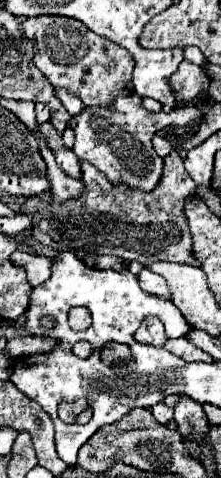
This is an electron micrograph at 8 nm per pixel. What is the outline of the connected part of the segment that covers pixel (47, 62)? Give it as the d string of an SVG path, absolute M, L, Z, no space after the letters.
M38 16L38 18L26 18L24 20L24 34L34 42L34 64L40 68L40 72L48 78L52 86L66 88L68 92L74 92L86 106L108 106L114 98L132 94L132 68L134 58L124 50L122 46L116 46L114 42L108 42L106 38L86 30L82 22L62 16Z

